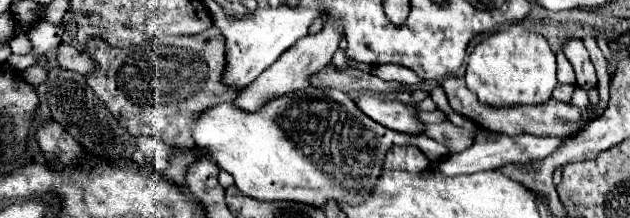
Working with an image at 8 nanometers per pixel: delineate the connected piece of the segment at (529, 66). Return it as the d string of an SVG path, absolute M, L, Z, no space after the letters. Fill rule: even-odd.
M512 22L476 44L470 52L466 84L488 106L542 104L556 86L556 56L544 36L526 30L520 22Z

